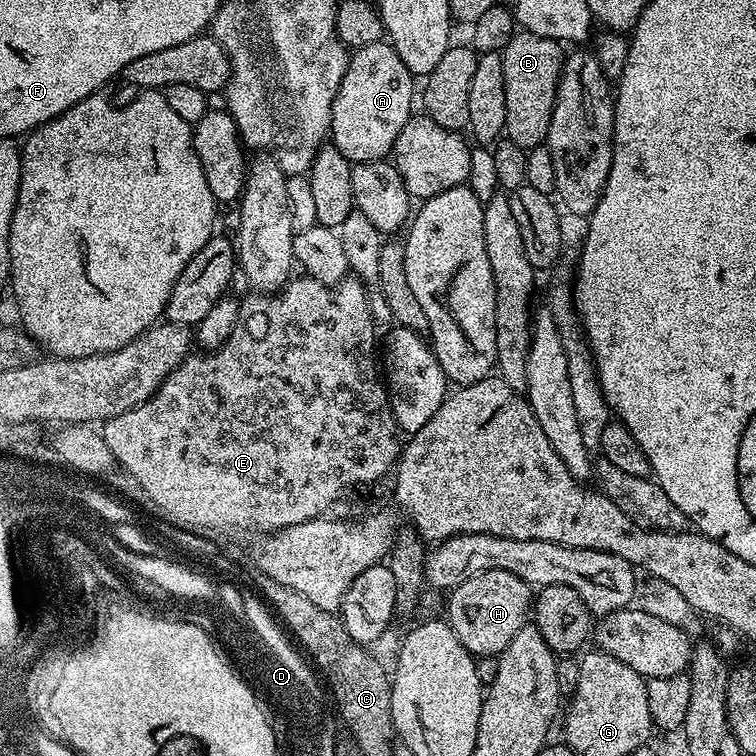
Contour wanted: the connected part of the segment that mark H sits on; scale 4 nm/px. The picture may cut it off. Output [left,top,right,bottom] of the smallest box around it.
[446,570,534,658]

